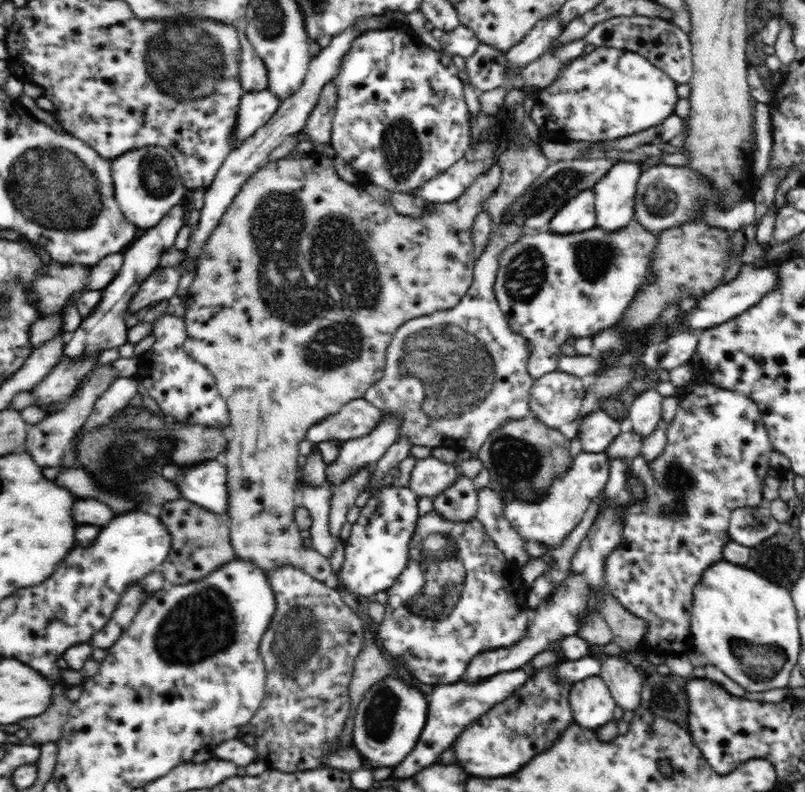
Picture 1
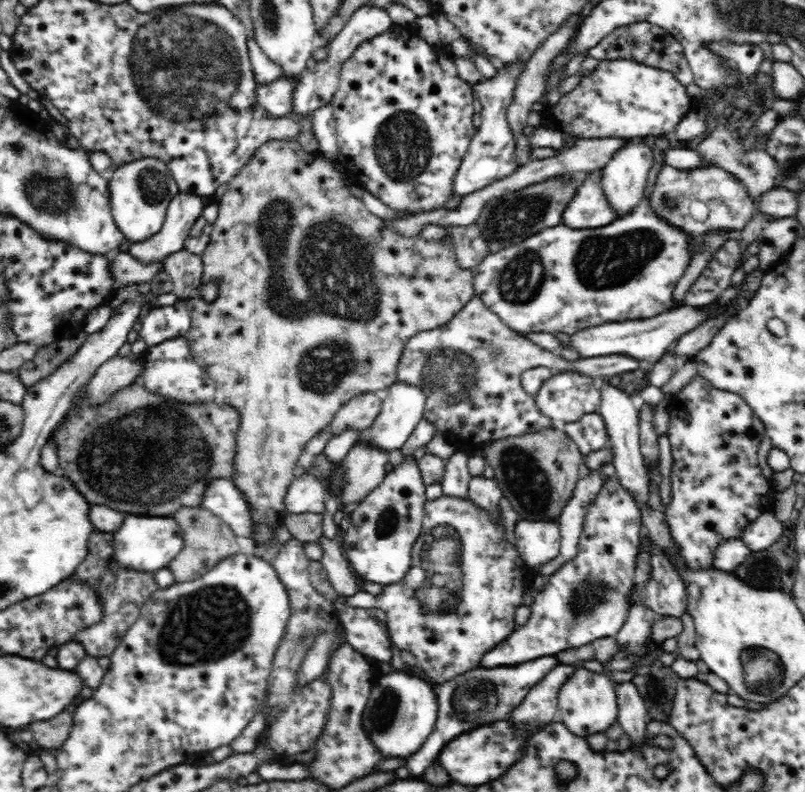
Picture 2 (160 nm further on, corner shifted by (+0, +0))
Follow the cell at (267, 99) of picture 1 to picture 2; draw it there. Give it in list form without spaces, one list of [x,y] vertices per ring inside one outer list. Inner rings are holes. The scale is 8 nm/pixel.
[[[280,77],[260,85],[256,90],[256,104],[274,118],[286,117],[292,112],[292,92],[298,78]]]

